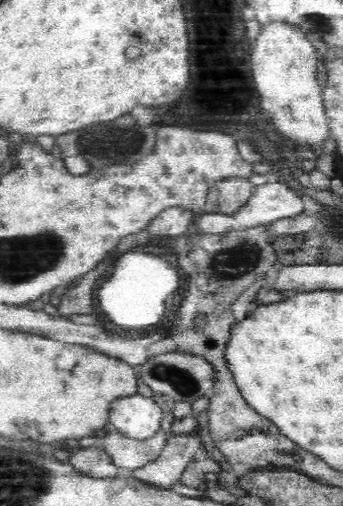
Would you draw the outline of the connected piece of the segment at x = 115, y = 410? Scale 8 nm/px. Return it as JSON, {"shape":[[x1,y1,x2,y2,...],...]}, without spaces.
{"shape":[[137,392,114,399,110,403,108,421,122,434,145,439,160,428,163,412,153,398]]}

